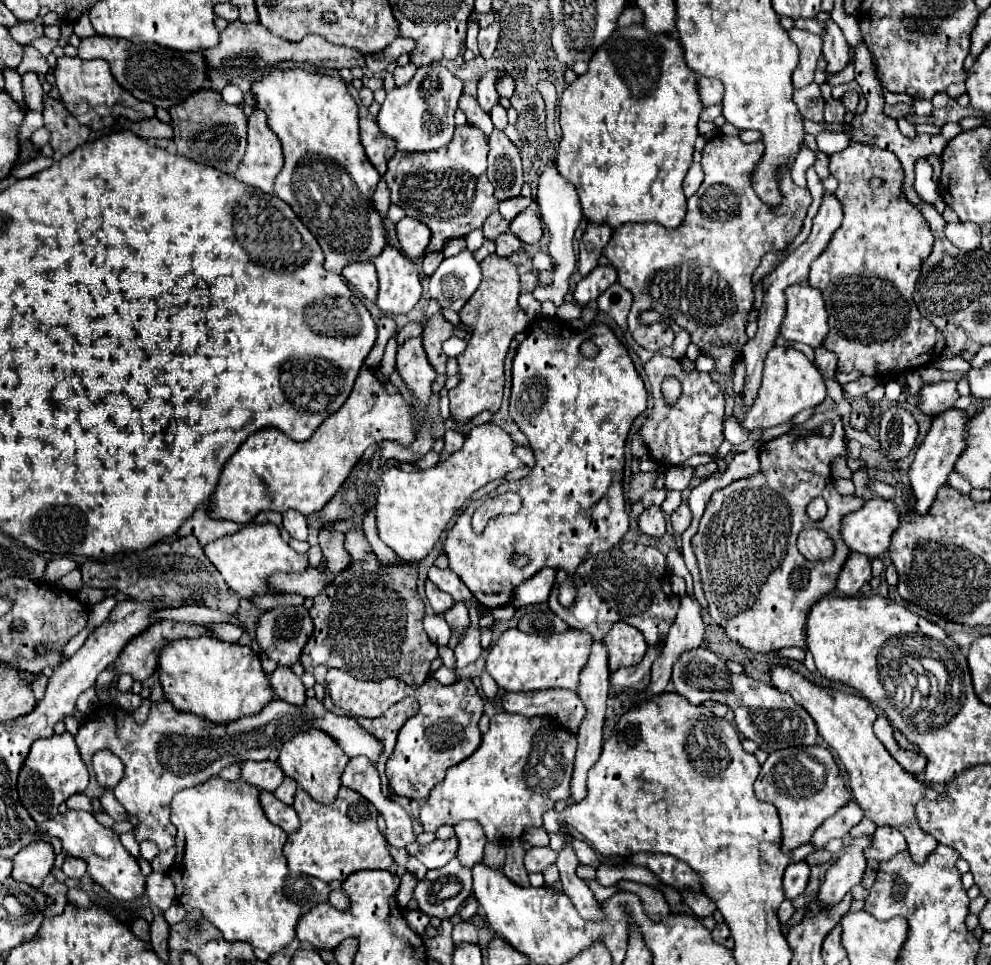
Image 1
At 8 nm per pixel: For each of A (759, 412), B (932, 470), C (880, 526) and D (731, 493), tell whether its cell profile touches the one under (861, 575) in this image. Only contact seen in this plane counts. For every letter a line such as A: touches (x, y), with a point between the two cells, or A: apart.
A: apart
B: apart
C: touches (862, 553)
D: touches (842, 568)

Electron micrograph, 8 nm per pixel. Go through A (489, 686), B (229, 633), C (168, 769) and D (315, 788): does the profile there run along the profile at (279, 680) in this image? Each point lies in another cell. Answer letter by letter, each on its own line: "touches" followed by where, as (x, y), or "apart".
A: apart
B: apart
C: touches (292, 703)
D: apart

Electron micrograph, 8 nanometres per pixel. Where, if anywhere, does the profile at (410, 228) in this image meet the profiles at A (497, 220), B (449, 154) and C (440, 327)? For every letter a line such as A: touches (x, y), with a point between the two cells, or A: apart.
A: apart
B: touches (426, 227)
C: apart

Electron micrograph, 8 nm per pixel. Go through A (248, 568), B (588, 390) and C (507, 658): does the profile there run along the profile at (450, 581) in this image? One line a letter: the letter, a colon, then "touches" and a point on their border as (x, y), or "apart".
A: apart
B: touches (462, 581)
C: apart

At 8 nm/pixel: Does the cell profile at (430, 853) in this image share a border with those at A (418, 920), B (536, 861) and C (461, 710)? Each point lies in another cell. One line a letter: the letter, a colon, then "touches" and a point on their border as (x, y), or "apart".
A: apart
B: apart
C: apart

